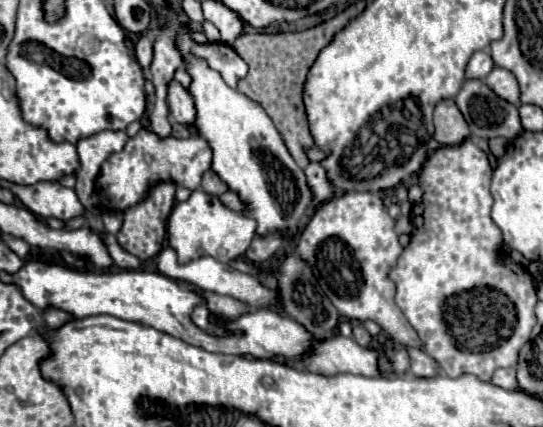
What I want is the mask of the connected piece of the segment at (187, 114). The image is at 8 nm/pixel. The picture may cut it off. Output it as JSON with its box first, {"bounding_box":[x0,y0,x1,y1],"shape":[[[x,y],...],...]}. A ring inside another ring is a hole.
{"bounding_box":[169,82,195,126],"shape":[[[171,82],[169,84],[169,110],[171,110],[171,116],[175,122],[183,124],[183,126],[193,126],[195,122],[195,104],[193,104],[193,98],[191,94],[179,84],[179,82]]]}

